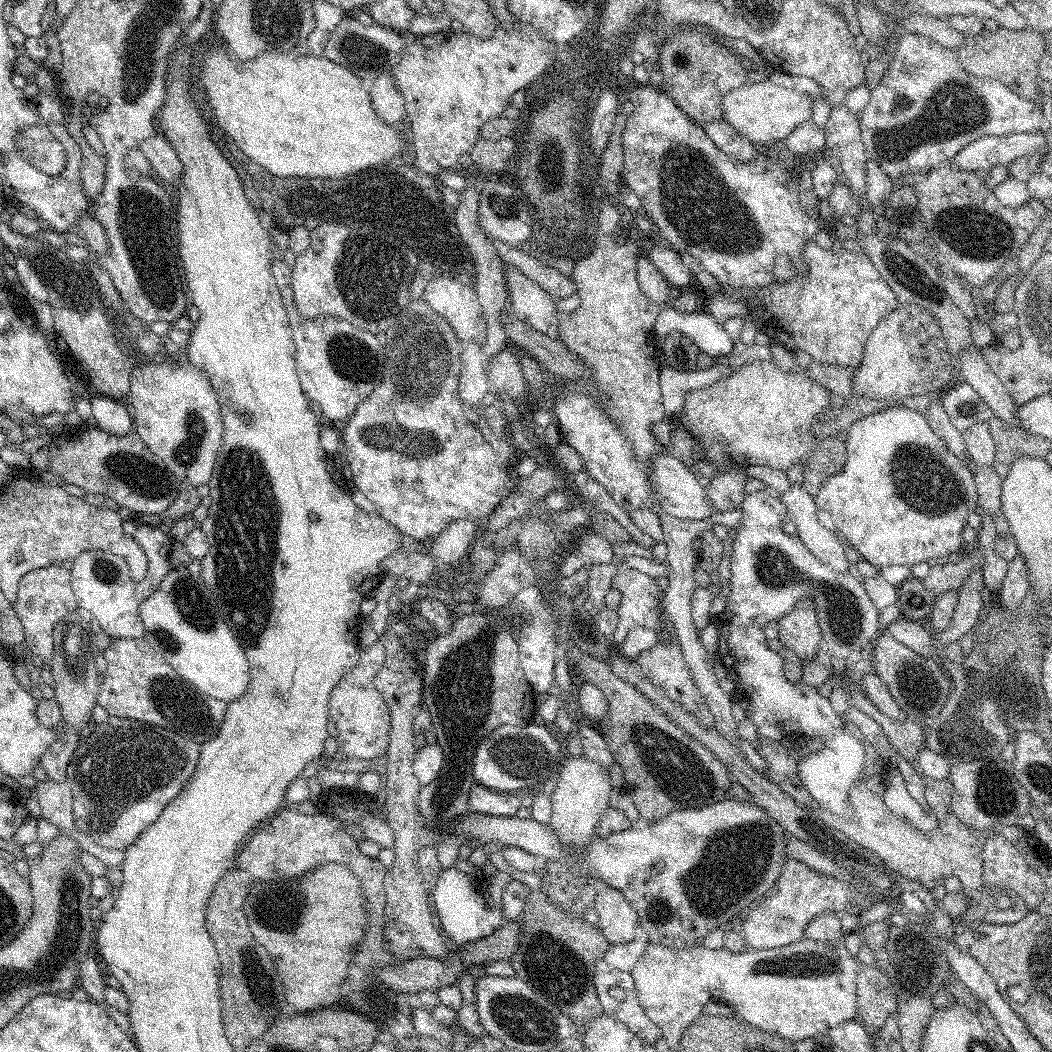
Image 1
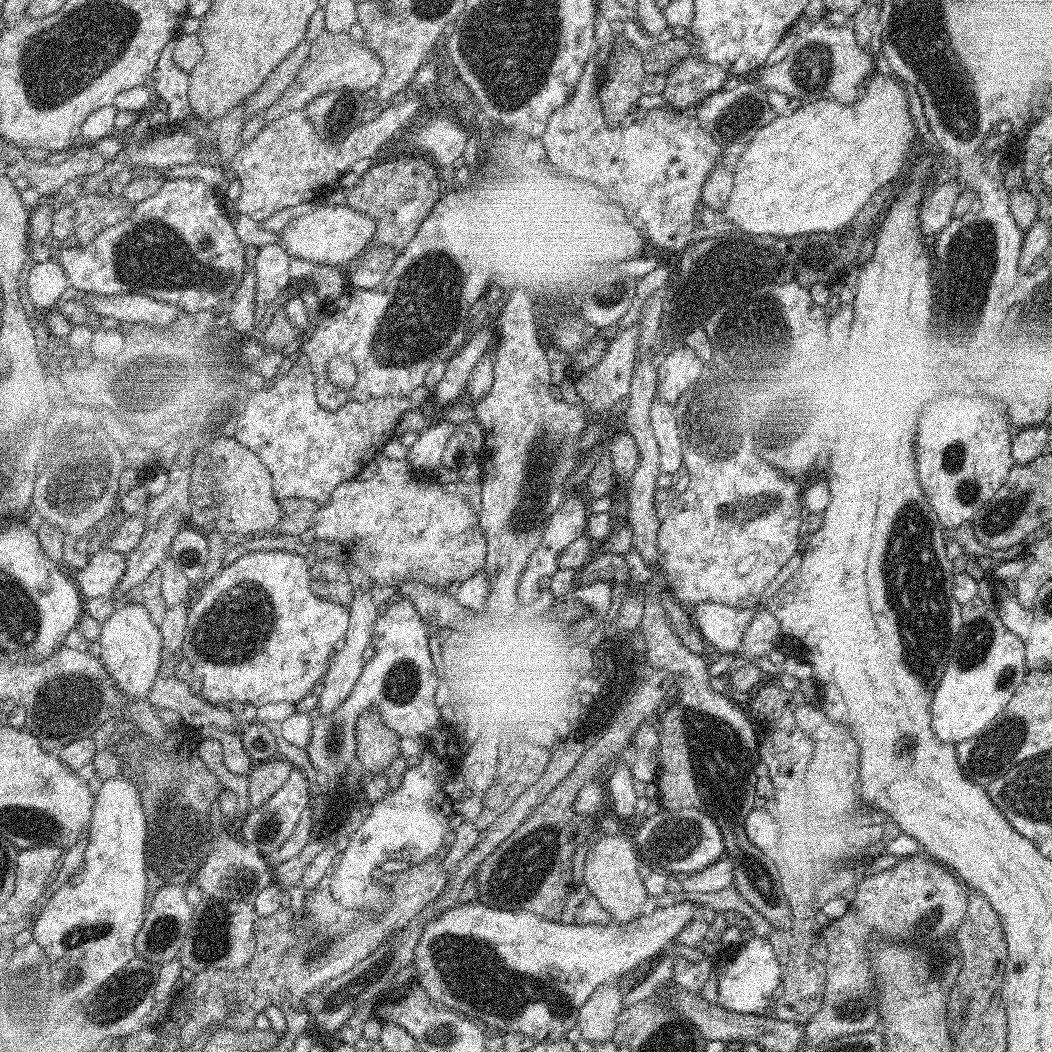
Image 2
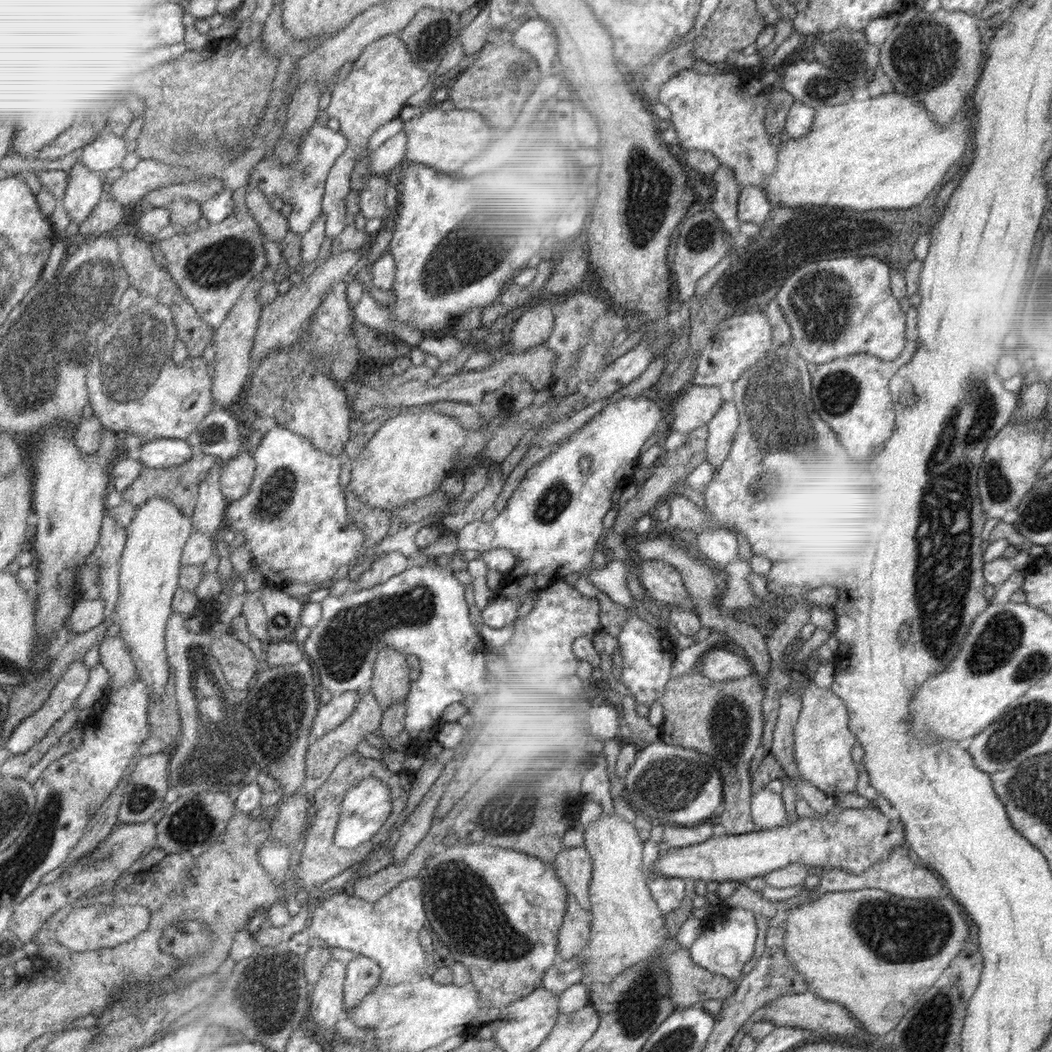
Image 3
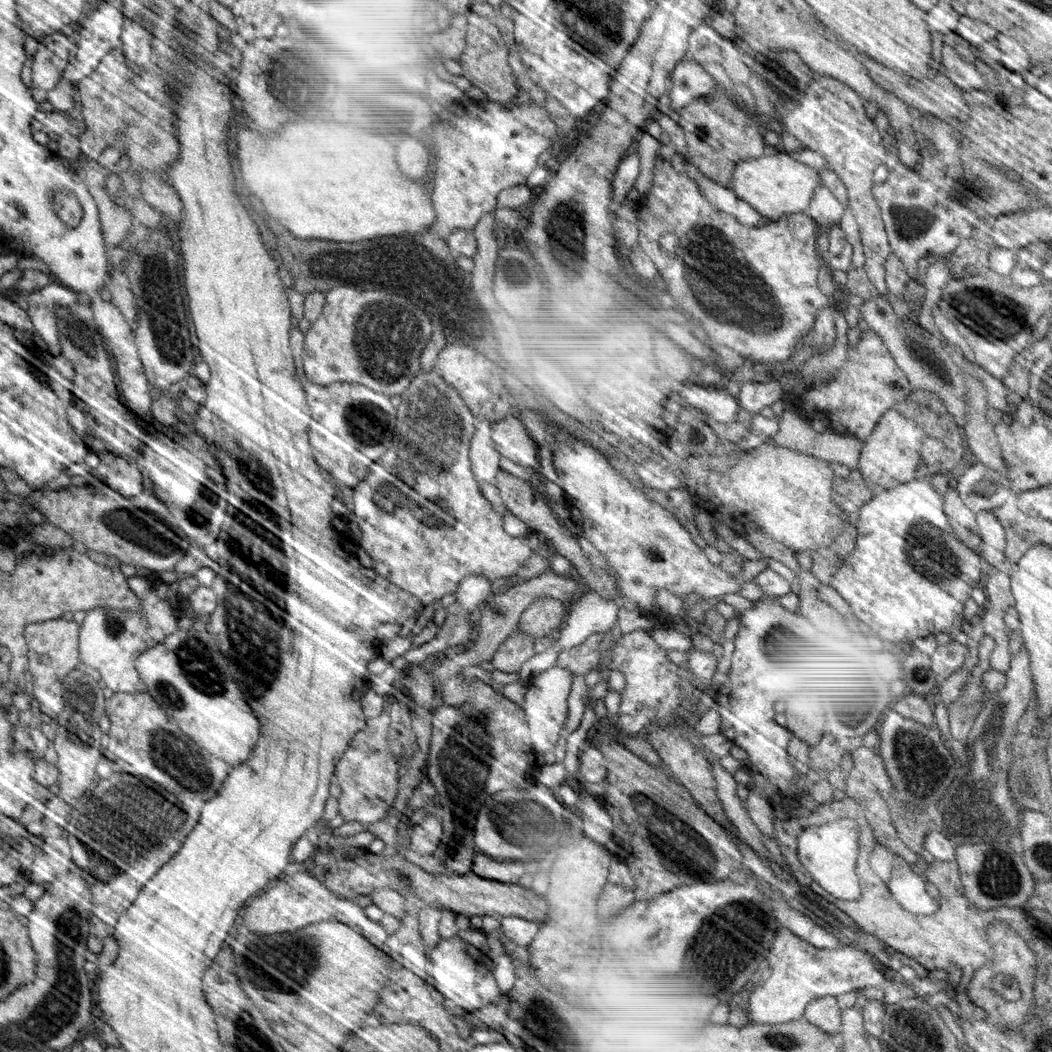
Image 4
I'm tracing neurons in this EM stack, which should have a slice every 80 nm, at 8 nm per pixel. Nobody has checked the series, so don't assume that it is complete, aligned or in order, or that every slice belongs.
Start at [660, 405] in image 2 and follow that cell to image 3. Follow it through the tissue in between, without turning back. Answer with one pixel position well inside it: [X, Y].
[720, 429]

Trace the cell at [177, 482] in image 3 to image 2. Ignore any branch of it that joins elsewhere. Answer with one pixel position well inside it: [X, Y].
[147, 595]

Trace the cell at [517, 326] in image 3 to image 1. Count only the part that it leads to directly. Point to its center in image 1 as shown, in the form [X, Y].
[657, 289]

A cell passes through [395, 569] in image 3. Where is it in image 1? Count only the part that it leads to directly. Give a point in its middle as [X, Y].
[803, 510]

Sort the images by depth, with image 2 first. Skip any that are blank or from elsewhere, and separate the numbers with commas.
2, 1, 4, 3

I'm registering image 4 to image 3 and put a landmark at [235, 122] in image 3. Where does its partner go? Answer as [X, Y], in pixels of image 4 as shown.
[979, 175]

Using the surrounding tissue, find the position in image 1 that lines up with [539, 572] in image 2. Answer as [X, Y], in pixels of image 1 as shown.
[616, 474]

